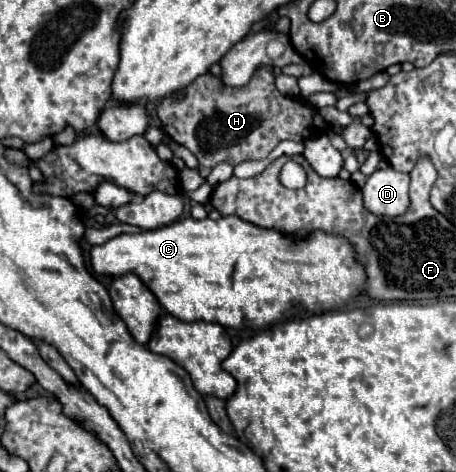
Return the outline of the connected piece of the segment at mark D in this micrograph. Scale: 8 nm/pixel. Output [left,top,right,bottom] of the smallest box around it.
[363,167,409,217]

